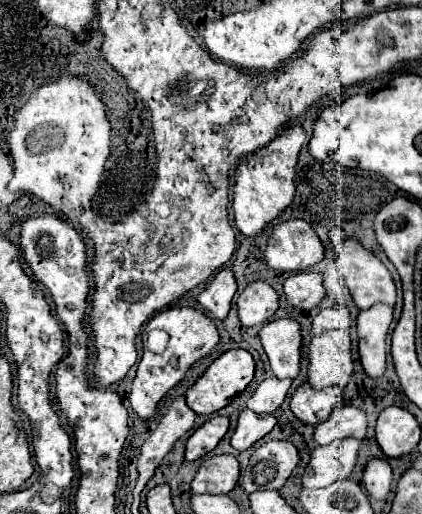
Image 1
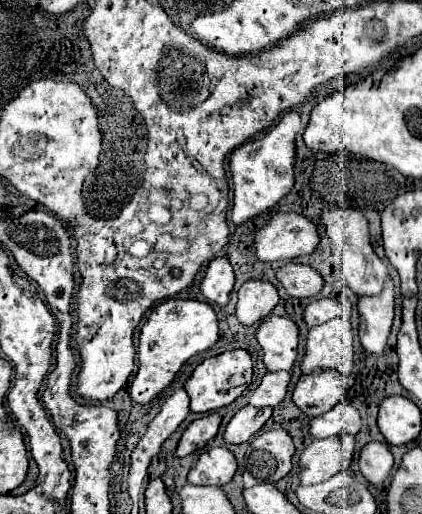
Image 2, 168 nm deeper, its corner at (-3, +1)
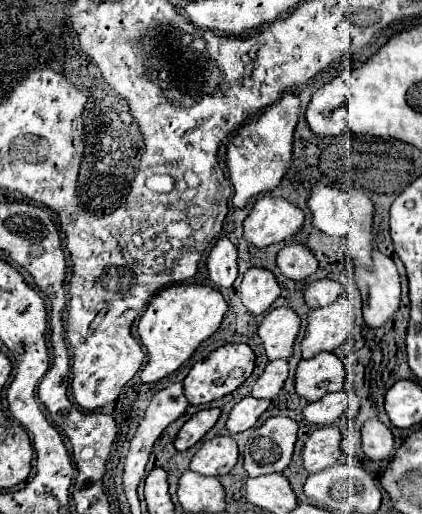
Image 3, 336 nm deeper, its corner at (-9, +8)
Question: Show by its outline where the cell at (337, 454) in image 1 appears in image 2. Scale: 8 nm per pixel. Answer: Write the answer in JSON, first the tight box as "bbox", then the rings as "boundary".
{"bbox":[299,438,343,486],"boundary":[[[323,438],[313,440],[301,454],[301,472],[299,480],[303,486],[313,486],[329,480],[343,470],[341,458],[341,438]]]}

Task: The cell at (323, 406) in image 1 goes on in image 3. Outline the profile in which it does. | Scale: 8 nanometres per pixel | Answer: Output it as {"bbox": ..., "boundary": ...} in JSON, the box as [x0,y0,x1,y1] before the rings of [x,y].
{"bbox":[295,353,345,401],"boundary":[[[319,353],[313,359],[301,359],[295,373],[295,391],[307,401],[317,401],[327,393],[343,389],[345,369],[333,353]]]}

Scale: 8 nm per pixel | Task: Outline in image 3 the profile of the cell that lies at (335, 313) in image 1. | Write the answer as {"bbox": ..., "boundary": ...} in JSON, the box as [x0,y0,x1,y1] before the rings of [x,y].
{"bbox":[303,279,343,309],"boundary":[[[317,279],[317,281],[311,281],[305,285],[303,297],[305,297],[305,303],[311,309],[315,309],[315,307],[325,307],[325,305],[333,303],[335,299],[341,297],[341,293],[343,293],[343,287],[337,281]]]}

